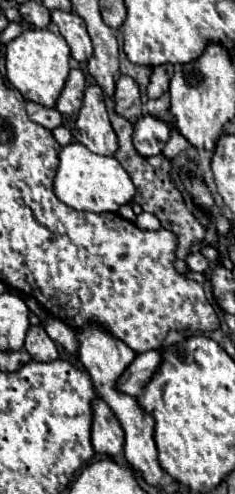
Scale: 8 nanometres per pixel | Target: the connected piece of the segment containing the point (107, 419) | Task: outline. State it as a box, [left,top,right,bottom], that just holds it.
[91,399,123,457]

